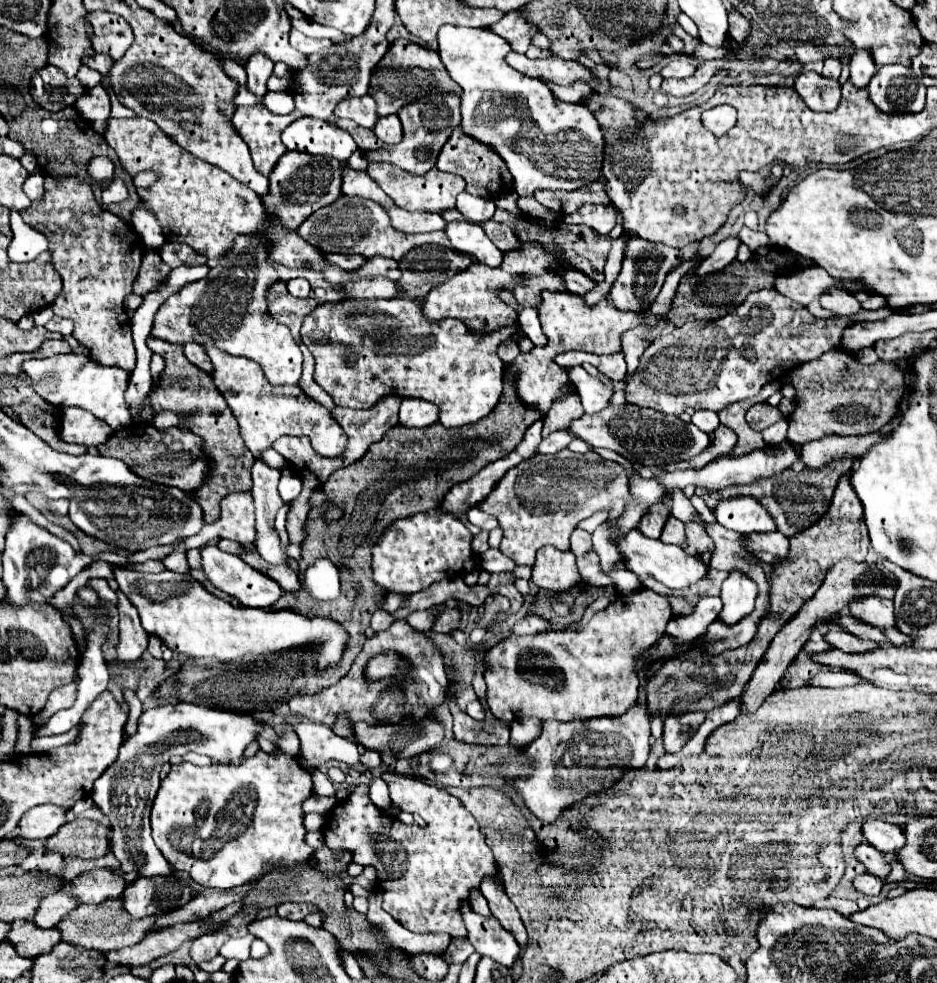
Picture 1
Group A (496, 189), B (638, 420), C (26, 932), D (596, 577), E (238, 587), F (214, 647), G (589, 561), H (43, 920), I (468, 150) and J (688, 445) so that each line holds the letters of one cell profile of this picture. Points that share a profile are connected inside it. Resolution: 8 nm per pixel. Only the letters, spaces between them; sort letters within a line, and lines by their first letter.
A I
B J
C
D G
E
F
H

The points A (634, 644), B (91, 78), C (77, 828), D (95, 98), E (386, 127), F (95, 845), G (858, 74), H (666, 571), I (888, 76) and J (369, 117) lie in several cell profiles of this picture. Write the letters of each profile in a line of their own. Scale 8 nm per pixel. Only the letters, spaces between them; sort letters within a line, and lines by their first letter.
A
B
C F
D
E
G
H
I
J

